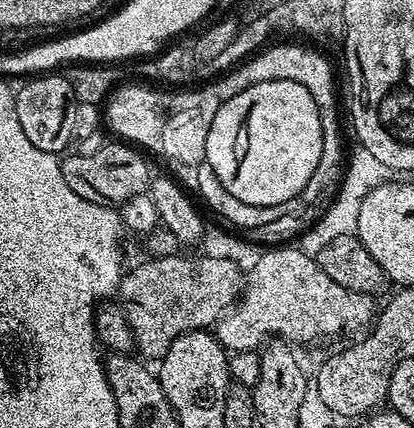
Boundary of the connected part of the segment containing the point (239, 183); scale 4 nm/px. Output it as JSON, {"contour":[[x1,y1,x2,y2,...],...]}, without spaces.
{"contour":[[270,80,238,92,238,96,218,108,218,116,214,116,214,124,210,124,210,136,206,136,206,164,230,196,246,204,273,206,297,198,302,188,306,188,306,180,310,180,314,168,318,168,323,143,314,96,297,82]]}

